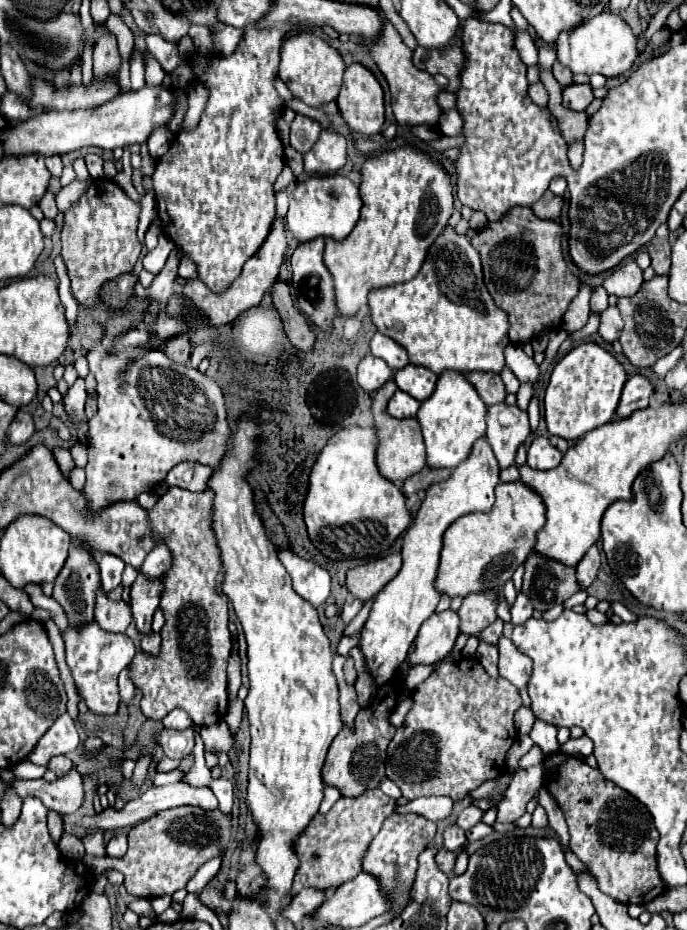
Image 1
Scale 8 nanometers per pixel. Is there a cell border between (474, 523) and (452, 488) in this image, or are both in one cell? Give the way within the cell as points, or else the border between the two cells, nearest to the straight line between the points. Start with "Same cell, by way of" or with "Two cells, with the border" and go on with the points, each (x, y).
Two cells, with the border (439, 565), (444, 532), (450, 527), (450, 524), (453, 524), (454, 520), (466, 514), (489, 512), (495, 502), (495, 489), (501, 483)

